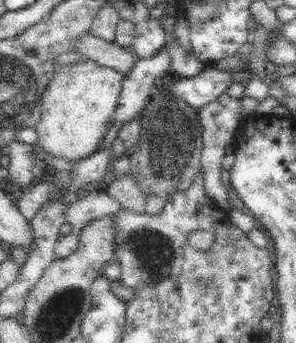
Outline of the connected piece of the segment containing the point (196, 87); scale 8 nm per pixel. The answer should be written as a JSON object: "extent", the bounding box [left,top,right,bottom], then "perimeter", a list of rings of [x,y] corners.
{"extent":[167,69,231,107],"perimeter":[[[209,69],[189,78],[179,77],[167,86],[167,93],[173,98],[181,98],[189,106],[199,107],[221,96],[231,86],[231,78],[231,71]]]}

